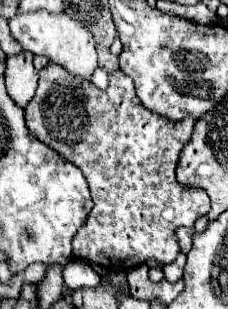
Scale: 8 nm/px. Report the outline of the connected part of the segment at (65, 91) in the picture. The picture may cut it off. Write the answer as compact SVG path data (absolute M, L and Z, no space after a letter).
M49 62L39 70L39 88L25 108L25 121L35 138L51 146L65 160L79 166L89 182L95 206L85 226L73 238L75 258L115 272L131 270L147 260L157 260L161 264L171 264L175 260L179 254L175 230L179 226L193 226L195 220L205 216L209 210L207 192L197 186L183 186L175 176L179 154L193 132L193 116L173 122L147 110L137 98L131 78L121 70L115 70L109 76L107 90L99 90L91 82L69 74L59 64Z

